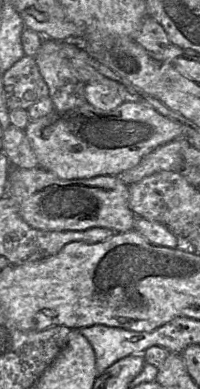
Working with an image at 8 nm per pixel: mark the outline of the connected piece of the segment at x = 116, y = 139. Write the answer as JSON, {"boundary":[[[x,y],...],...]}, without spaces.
{"boundary":[[[87,102],[65,112],[58,112],[54,109],[44,117],[30,120],[23,131],[37,157],[39,168],[61,179],[86,179],[101,175],[116,176],[136,166],[155,147],[184,135],[181,123],[161,115],[149,106],[135,102],[123,102],[111,111],[100,110]]]}

